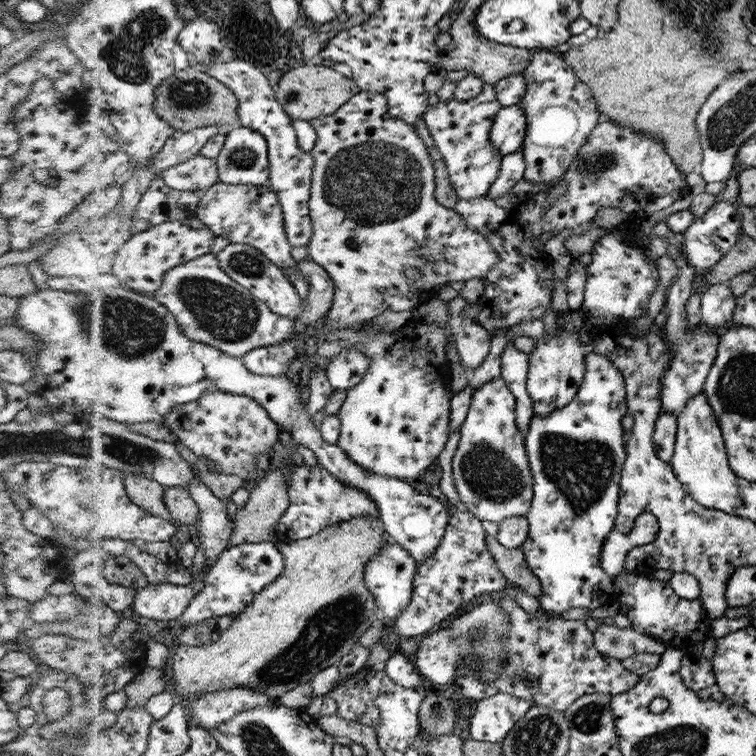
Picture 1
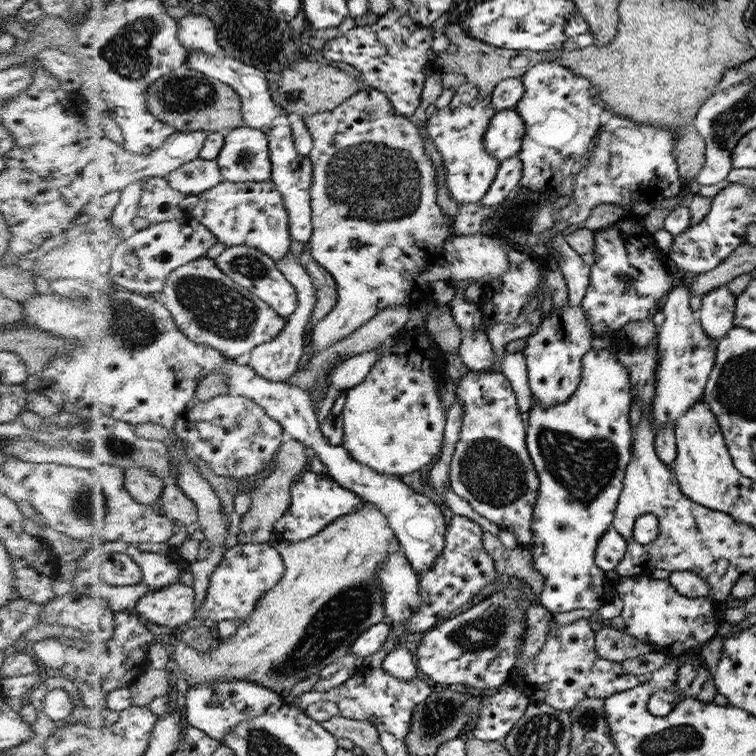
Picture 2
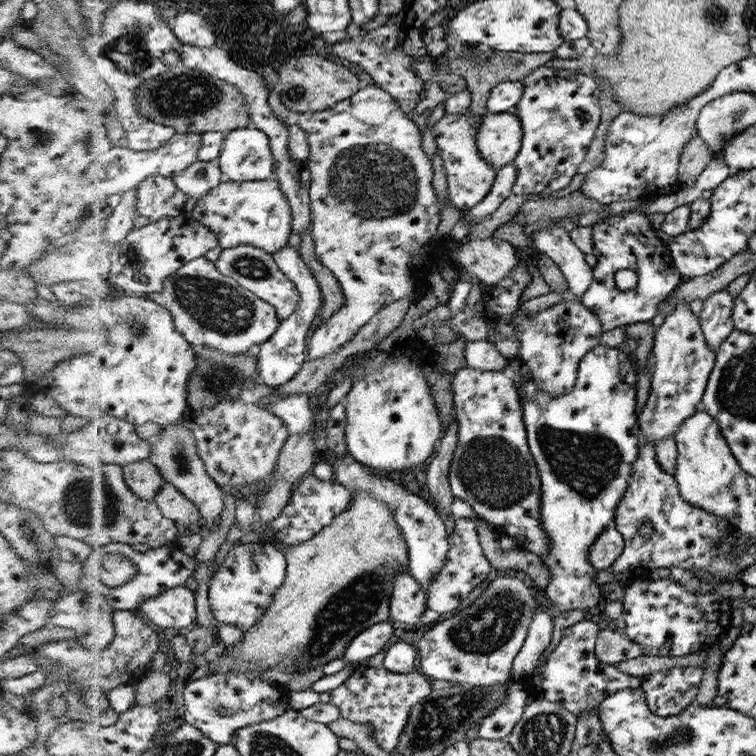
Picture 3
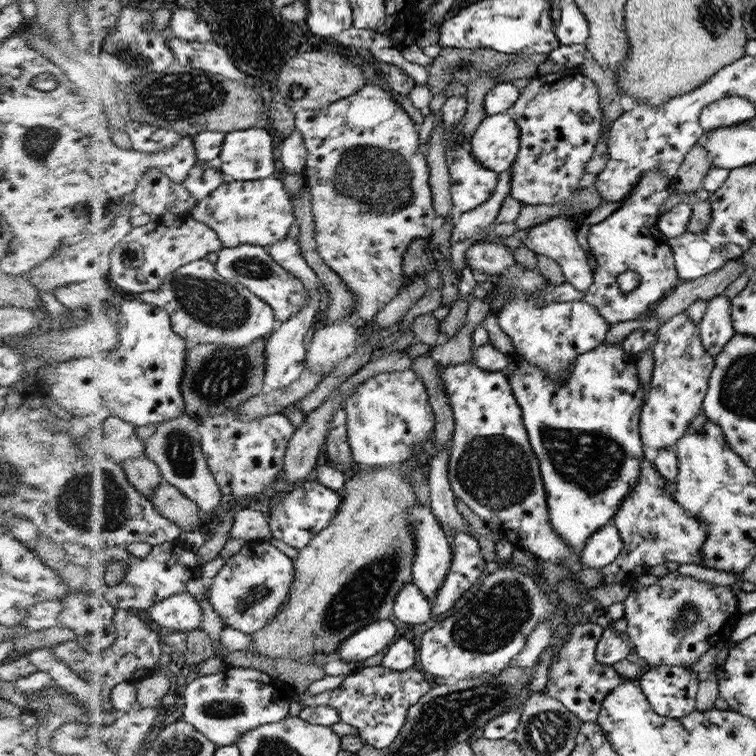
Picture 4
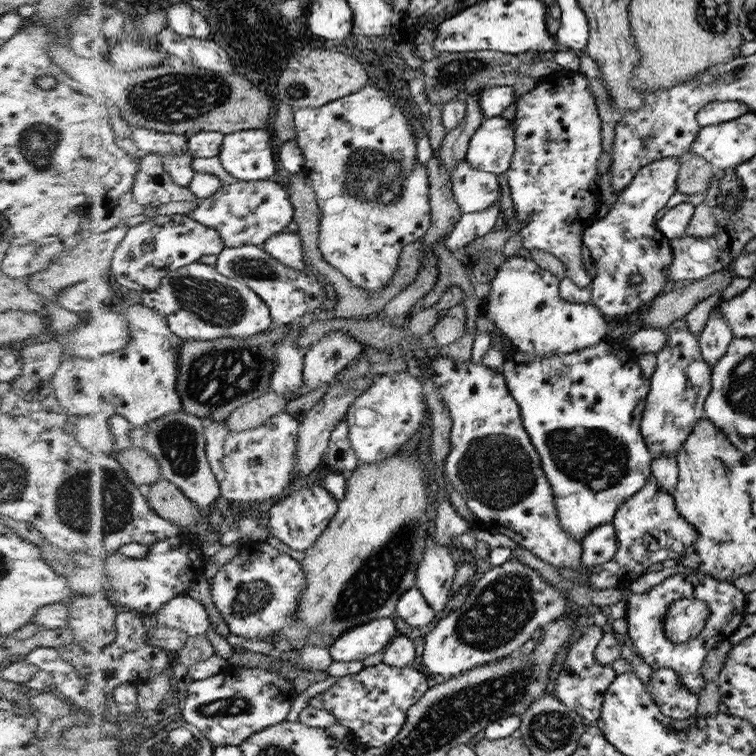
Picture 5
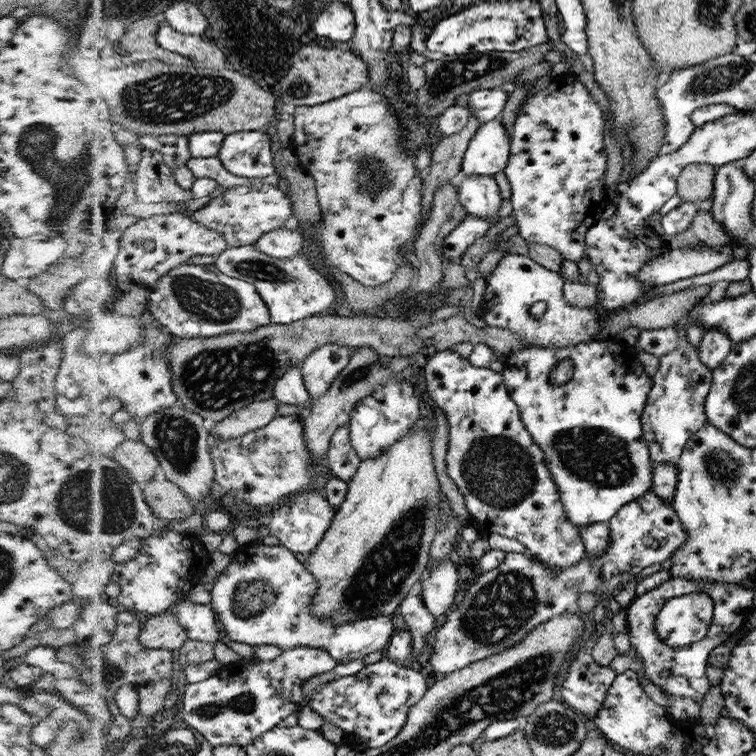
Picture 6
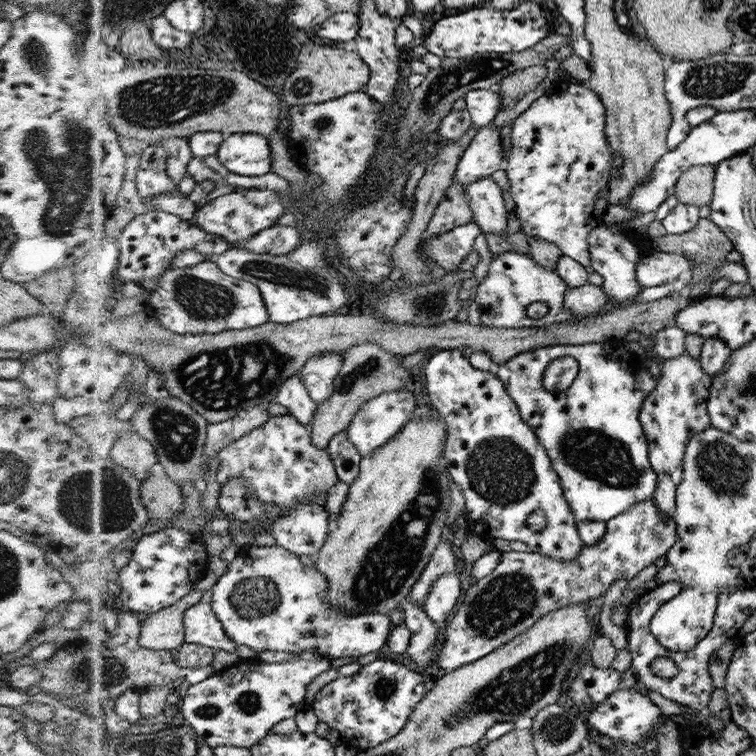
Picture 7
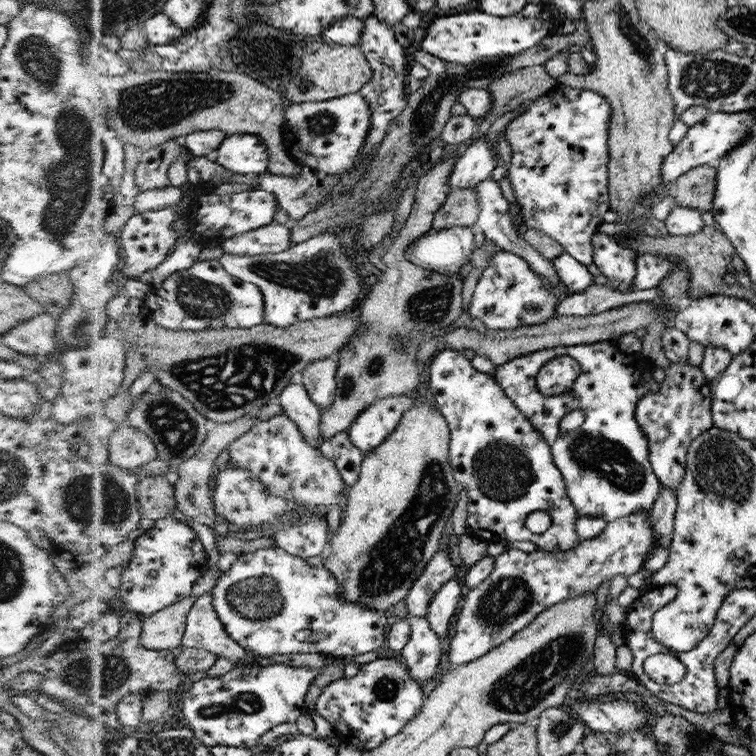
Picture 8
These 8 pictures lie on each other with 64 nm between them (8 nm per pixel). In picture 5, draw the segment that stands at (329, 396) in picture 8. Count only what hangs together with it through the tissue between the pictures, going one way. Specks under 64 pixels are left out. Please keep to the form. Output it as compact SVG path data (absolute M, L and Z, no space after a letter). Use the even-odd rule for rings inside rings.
M330 332L307 352L306 384L312 390L323 387L340 373L346 365L363 353L364 346L346 332Z

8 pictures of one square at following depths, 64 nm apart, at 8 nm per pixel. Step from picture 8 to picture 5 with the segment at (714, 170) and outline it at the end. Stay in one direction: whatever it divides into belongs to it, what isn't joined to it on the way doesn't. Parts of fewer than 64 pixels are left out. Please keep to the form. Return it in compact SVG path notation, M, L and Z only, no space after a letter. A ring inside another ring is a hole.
M692 155L680 163L678 191L682 194L708 192L710 178L715 174L713 166L700 155Z

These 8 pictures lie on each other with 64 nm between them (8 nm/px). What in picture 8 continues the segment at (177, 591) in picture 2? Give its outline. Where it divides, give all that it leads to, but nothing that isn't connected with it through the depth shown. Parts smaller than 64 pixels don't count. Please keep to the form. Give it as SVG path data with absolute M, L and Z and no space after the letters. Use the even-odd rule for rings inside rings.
M213 590L199 597L188 616L184 646L208 649L219 658L238 661L239 665L249 664L246 659L247 648L230 636L218 615L214 599Z

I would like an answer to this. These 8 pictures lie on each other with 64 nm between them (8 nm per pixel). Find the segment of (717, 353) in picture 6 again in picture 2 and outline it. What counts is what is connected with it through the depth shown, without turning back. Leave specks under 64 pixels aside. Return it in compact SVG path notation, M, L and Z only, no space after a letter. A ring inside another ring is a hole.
M722 285L703 296L702 306L698 311L698 320L706 334L717 341L725 336L733 326L735 314L735 293Z

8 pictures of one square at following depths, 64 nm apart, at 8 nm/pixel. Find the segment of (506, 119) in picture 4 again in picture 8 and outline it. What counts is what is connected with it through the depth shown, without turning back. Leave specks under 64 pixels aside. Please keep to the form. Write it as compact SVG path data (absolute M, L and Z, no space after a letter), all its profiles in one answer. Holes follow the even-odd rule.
M485 136L478 138L467 147L455 162L451 172L451 189L468 189L484 182L496 168L496 155L486 141Z

